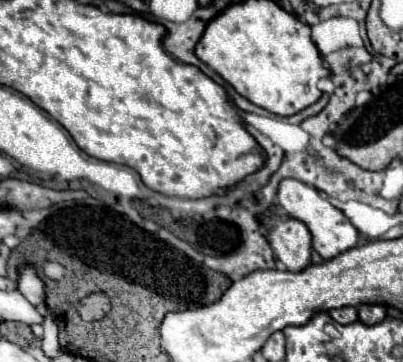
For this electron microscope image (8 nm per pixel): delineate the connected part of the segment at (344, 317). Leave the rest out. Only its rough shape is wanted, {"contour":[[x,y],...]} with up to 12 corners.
{"contour":[[356,307],[328,311],[336,323],[348,325],[358,319]]}

